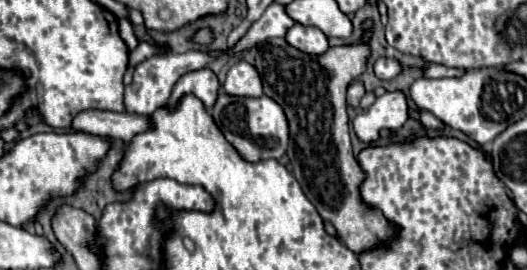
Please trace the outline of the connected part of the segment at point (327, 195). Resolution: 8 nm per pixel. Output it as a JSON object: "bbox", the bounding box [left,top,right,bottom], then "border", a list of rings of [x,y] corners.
{"bbox":[254,19,390,253],"border":[[[366,19],[362,29],[364,35],[360,43],[330,47],[318,57],[310,57],[308,53],[290,47],[286,39],[270,39],[256,47],[254,65],[262,77],[264,95],[274,99],[286,113],[290,125],[288,157],[294,167],[294,177],[320,217],[336,227],[338,239],[354,253],[366,251],[374,247],[374,243],[382,243],[382,239],[390,239],[390,223],[358,199],[362,169],[354,159],[348,135],[346,89],[366,71],[370,59],[368,39],[372,35],[372,19]]]}

